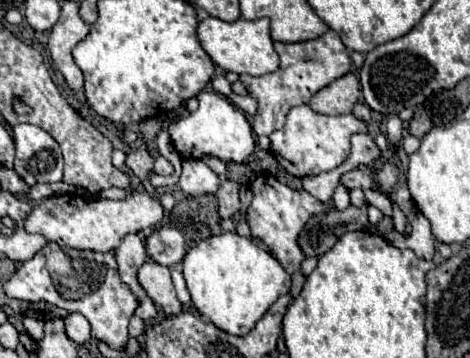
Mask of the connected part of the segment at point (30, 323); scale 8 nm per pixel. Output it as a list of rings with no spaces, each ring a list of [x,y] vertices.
[[[25,317],[23,323],[25,323],[27,333],[29,333],[35,341],[41,341],[41,339],[43,339],[43,321],[33,319],[33,317]]]

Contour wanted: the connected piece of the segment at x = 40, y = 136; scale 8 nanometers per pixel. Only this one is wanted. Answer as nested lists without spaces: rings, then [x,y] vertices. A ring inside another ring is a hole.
[[[15,125],[15,171],[27,185],[55,183],[63,177],[59,143],[37,125]]]

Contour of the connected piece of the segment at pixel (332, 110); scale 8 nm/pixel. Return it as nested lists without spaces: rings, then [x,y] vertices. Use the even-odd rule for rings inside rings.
[[[349,73],[333,81],[329,87],[317,91],[317,95],[313,95],[313,99],[309,101],[309,107],[323,115],[343,115],[351,113],[359,97],[361,97],[359,79],[355,73]]]

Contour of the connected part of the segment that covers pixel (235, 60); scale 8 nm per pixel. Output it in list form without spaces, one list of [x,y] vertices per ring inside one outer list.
[[[205,17],[199,27],[197,27],[197,37],[205,53],[213,59],[215,65],[219,65],[223,71],[233,71],[233,73],[249,73],[249,75],[265,75],[273,73],[279,67],[279,57],[273,49],[273,41],[269,35],[269,19],[255,19],[247,21],[239,17],[233,23],[221,21],[217,17]]]

